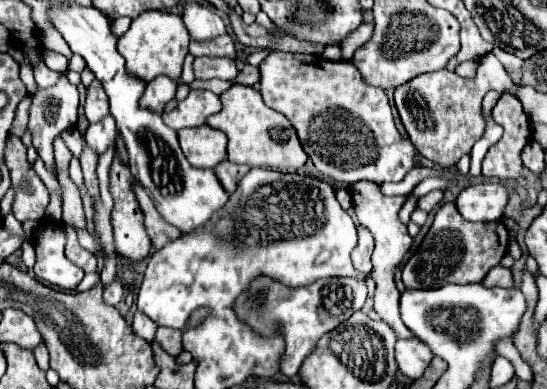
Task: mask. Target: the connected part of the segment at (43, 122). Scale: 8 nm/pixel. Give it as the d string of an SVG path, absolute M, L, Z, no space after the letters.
M62 74L60 82L48 90L38 90L32 96L32 106L30 106L30 120L28 120L28 128L32 132L32 144L38 152L38 156L44 160L46 170L52 172L56 176L56 162L54 162L54 138L58 134L62 134L64 130L74 128L78 120L78 88L74 84L68 82L68 78Z

